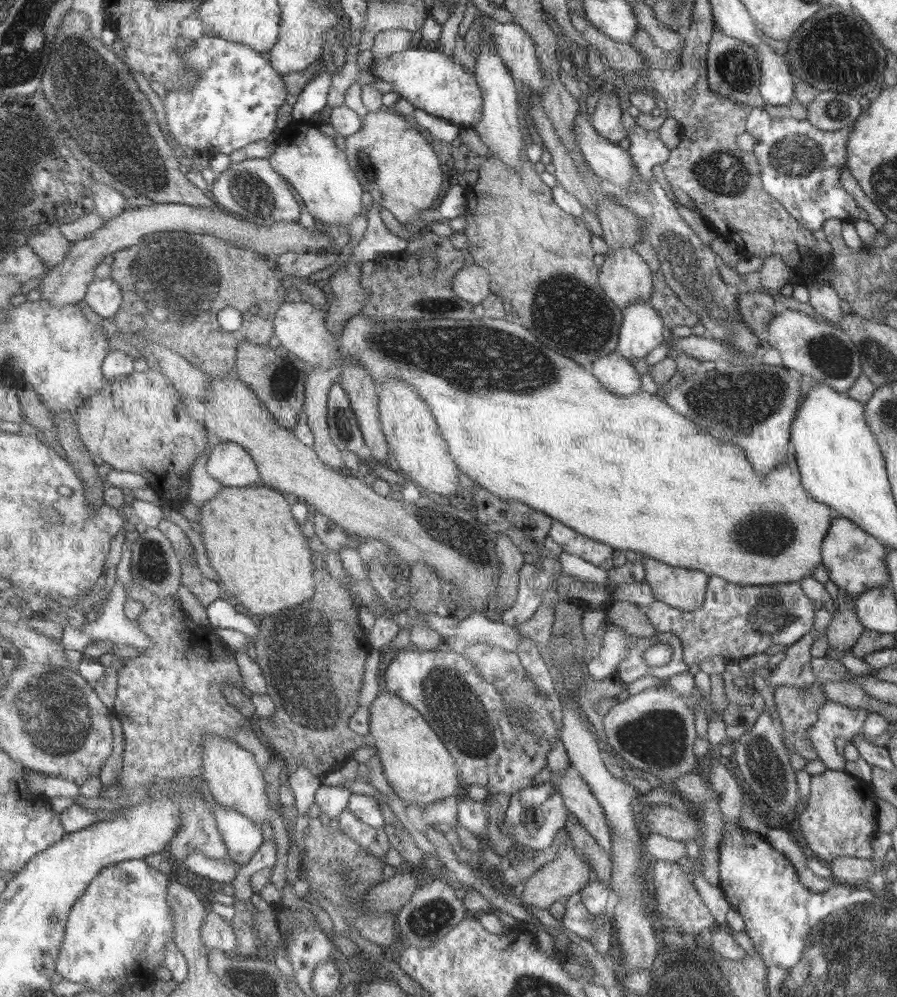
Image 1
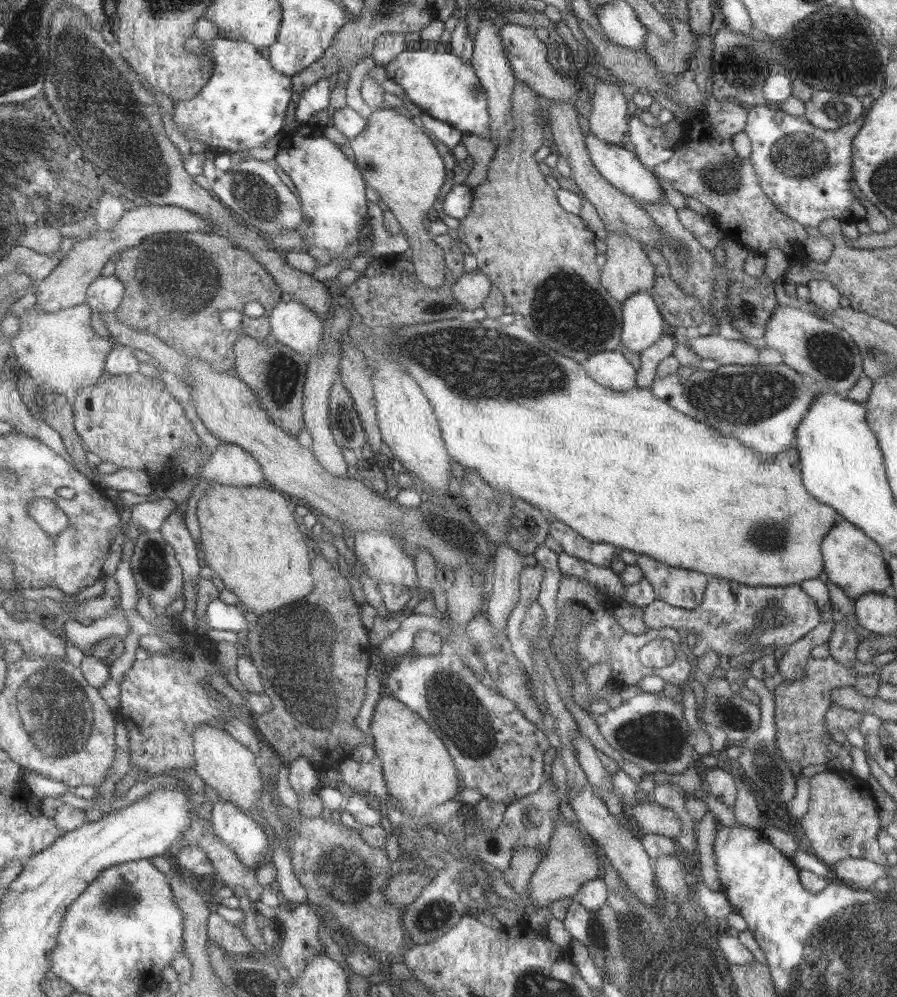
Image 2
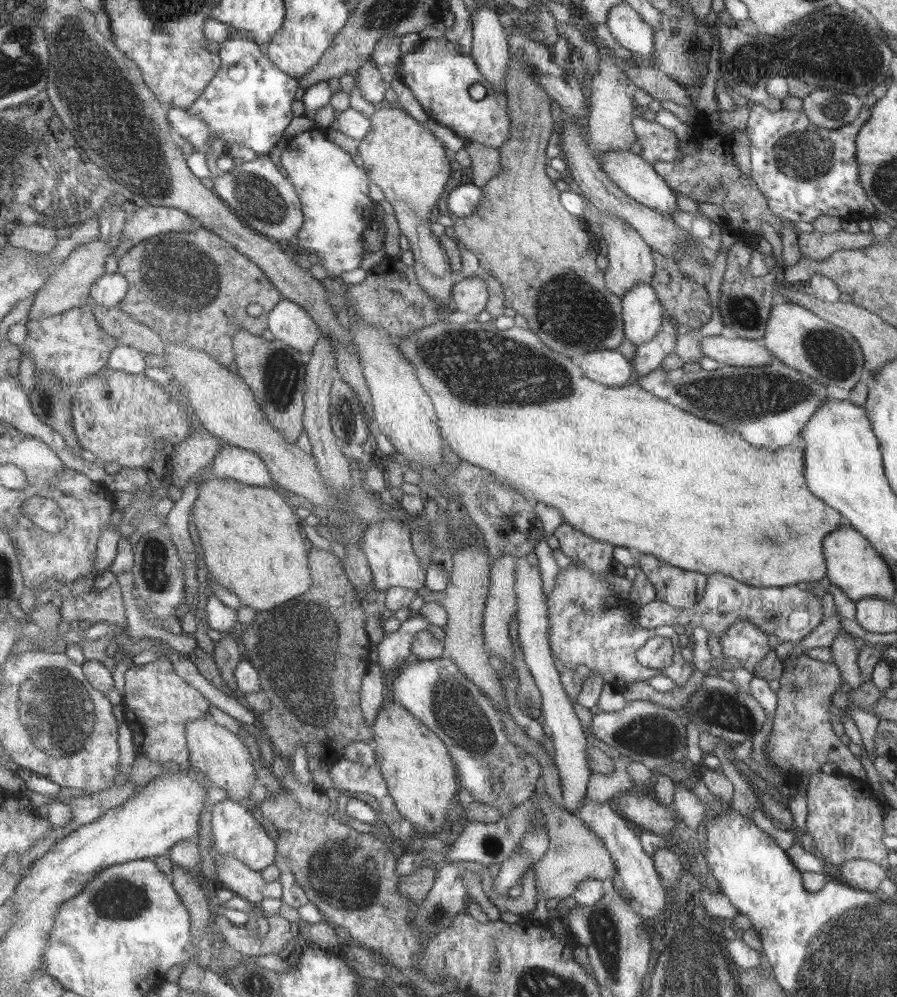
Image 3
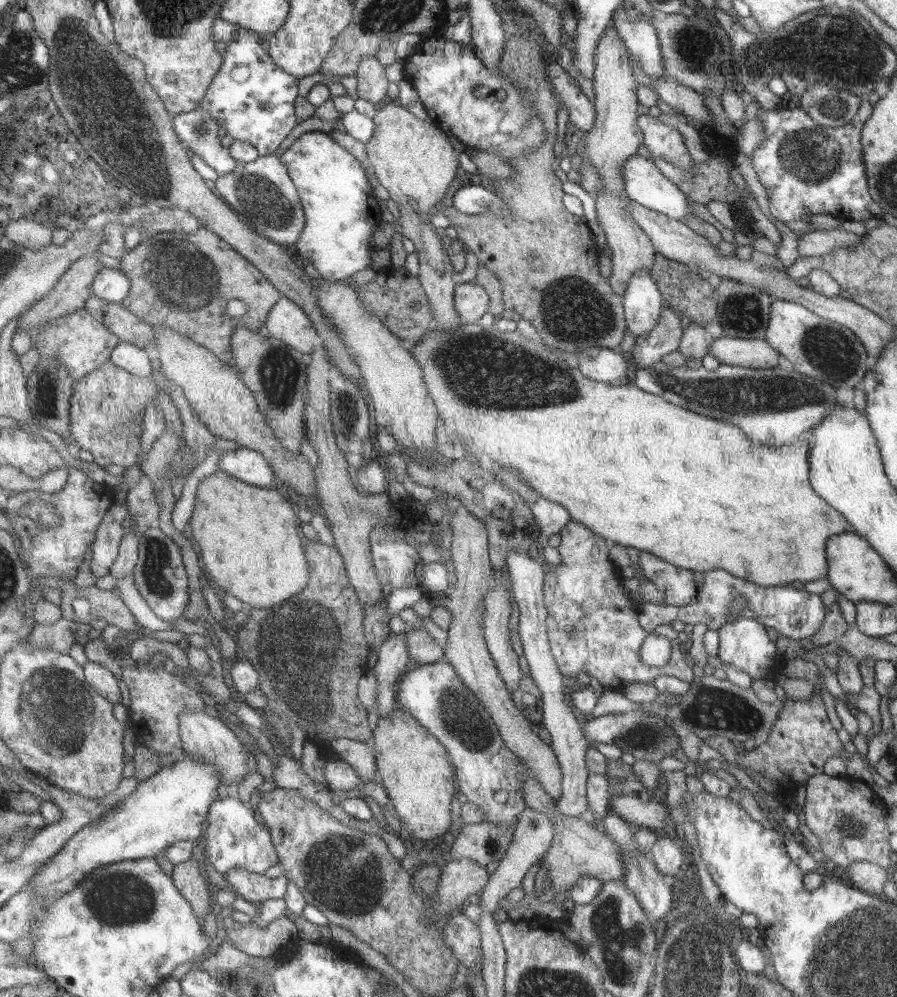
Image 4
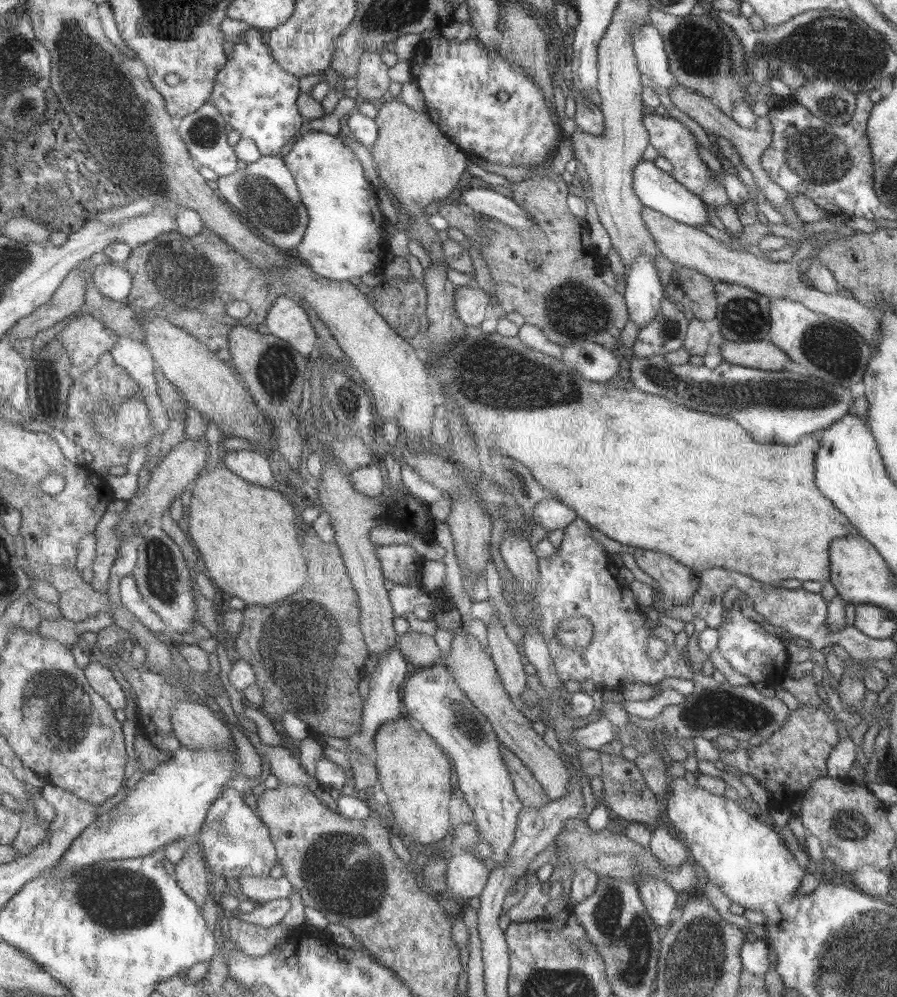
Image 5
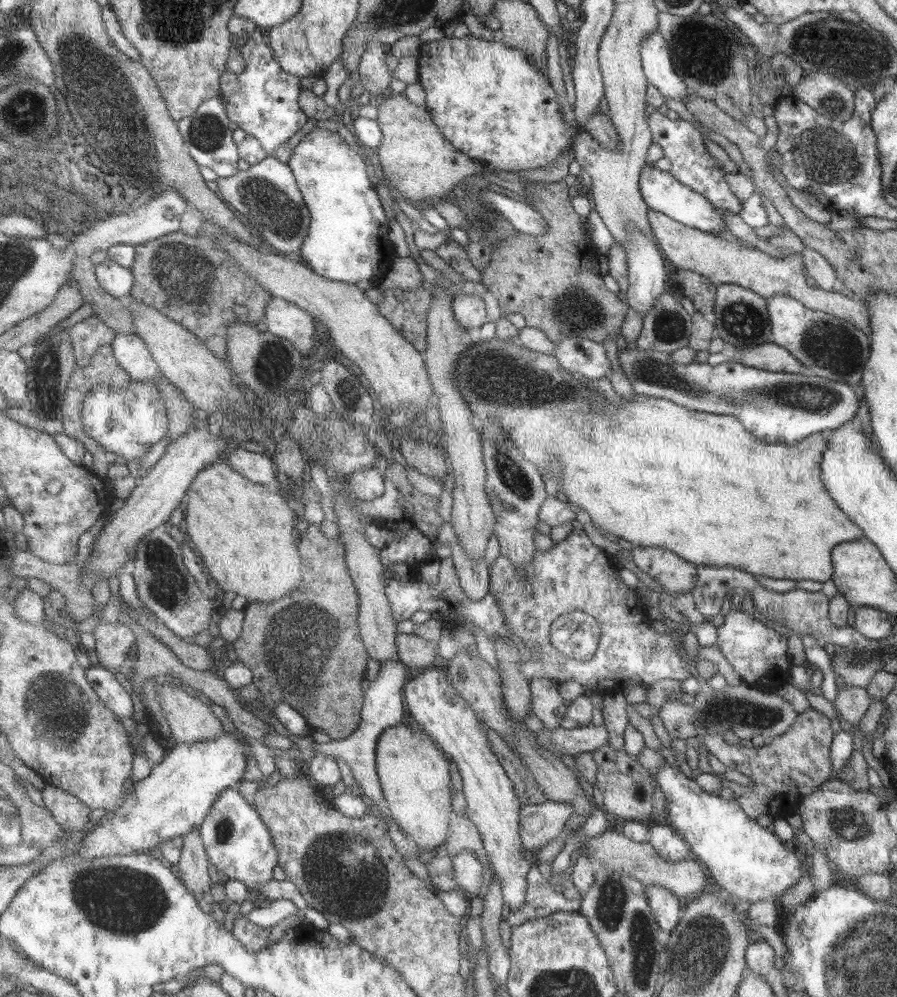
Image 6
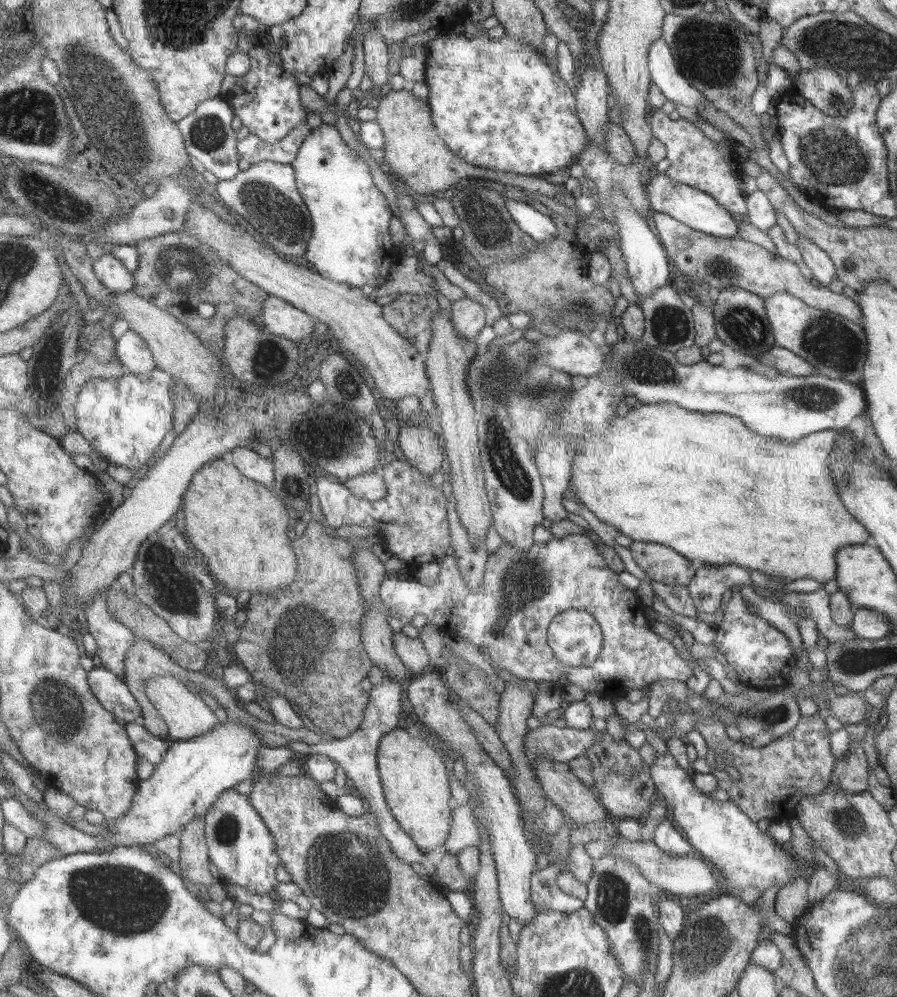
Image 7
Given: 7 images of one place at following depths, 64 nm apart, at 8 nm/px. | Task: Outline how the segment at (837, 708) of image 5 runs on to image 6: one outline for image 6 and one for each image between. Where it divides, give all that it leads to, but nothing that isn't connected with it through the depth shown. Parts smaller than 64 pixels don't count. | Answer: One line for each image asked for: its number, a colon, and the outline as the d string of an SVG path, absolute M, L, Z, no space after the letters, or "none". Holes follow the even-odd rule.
6: M803 634L801 640L805 648L805 660L823 672L823 682L819 686L821 696L827 700L835 700L837 686L835 686L835 676L831 672L831 656L825 654L825 650L817 644L817 640L811 634Z

